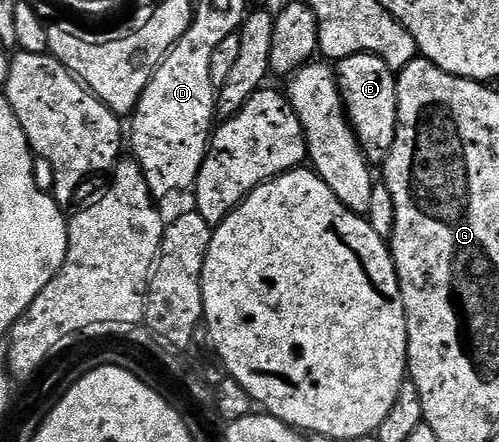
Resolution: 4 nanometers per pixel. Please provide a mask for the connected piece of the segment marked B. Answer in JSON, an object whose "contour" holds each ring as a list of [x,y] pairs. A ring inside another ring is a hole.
{"contour":[[[351,55],[335,64],[336,81],[340,85],[340,98],[344,100],[344,110],[356,133],[356,140],[368,158],[369,164],[380,165],[387,159],[394,145],[396,122],[398,121],[398,93],[396,92],[397,72],[391,71],[377,55]]]}

